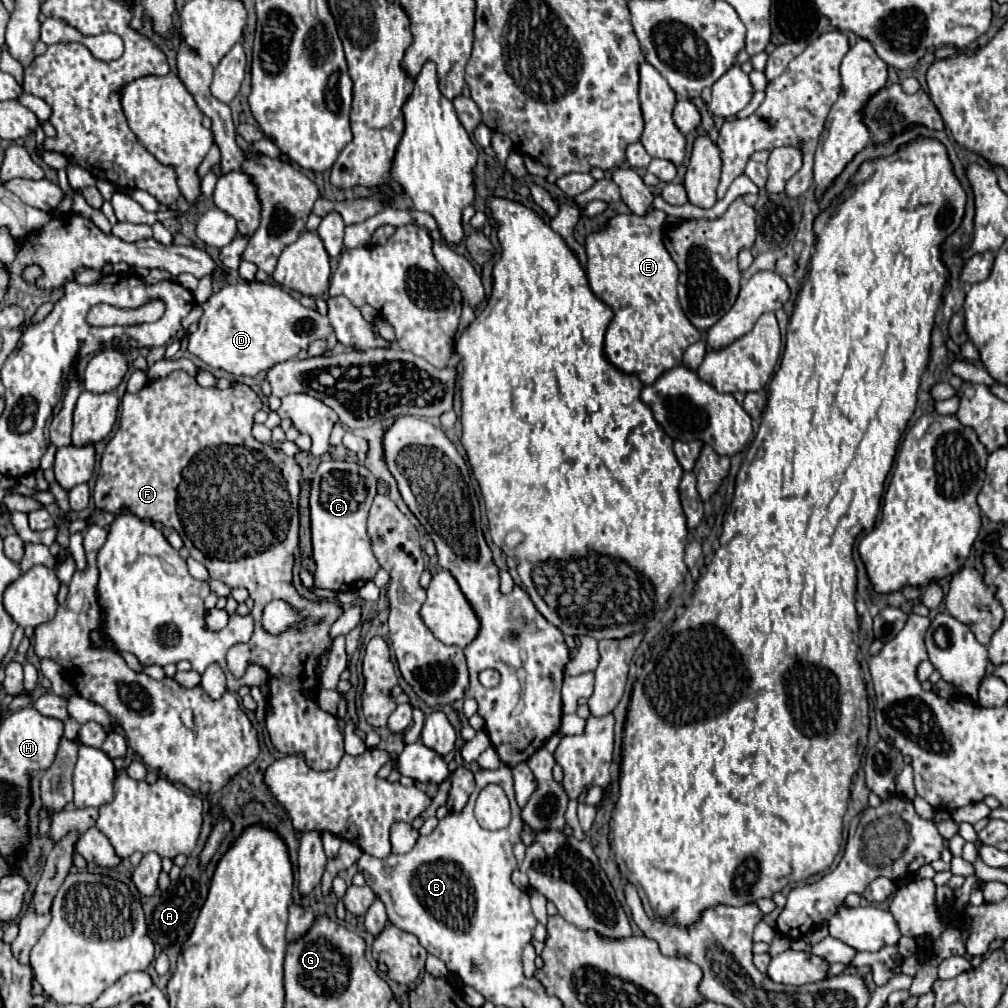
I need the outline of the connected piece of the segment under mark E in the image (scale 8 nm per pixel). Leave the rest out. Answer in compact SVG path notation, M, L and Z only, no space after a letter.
M653 209L647 215L615 215L611 217L605 227L597 233L591 233L585 237L585 251L587 251L587 279L591 291L605 301L615 317L609 323L607 335L605 335L605 353L607 359L619 367L625 373L637 373L643 385L655 383L663 373L669 369L681 365L683 353L689 345L699 341L701 331L691 325L691 321L681 311L679 299L677 299L677 277L679 269L675 261L671 259L669 251L663 245L663 227L665 227L667 213Z

